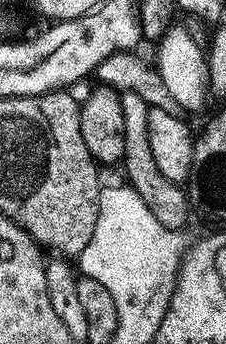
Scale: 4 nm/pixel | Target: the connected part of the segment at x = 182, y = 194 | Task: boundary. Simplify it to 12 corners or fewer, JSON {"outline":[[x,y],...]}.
{"outline":[[121,94],[128,185],[168,230],[191,215],[186,191],[155,165],[150,107]]}

